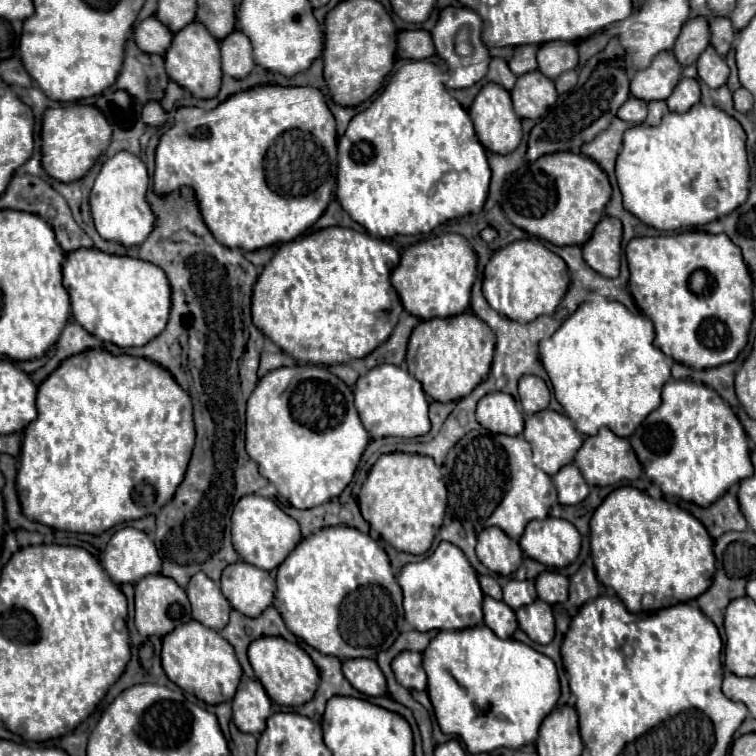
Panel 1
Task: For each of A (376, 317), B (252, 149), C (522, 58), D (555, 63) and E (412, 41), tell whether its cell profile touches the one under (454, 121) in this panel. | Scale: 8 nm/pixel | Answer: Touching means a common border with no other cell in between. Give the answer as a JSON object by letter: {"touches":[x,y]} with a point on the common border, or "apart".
{"A":{"touches":[375,236]},"B":{"touches":[336,167]},"C":"apart","D":"apart","E":{"touches":[418,59]}}

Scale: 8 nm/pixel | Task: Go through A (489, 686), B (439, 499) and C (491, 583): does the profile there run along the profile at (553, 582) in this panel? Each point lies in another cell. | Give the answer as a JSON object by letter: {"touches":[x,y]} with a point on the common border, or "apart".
{"A":"apart","B":"apart","C":"apart"}

